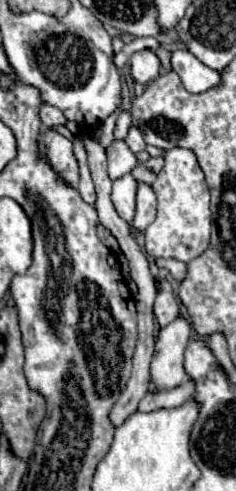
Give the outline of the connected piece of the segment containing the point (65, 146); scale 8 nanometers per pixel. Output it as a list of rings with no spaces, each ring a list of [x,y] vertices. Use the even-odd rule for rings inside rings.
[[[45,130],[43,142],[47,150],[47,160],[51,162],[51,166],[57,170],[61,180],[65,180],[75,188],[79,184],[79,168],[73,154],[73,142],[55,130]]]

